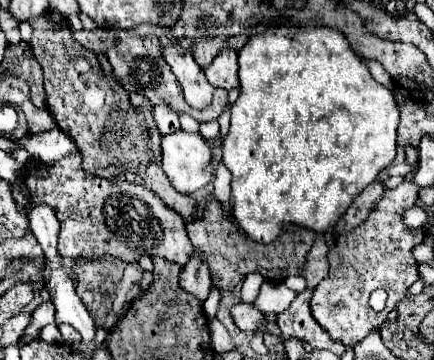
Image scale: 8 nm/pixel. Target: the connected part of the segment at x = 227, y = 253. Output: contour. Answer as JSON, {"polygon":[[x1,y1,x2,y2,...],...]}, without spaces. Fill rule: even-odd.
{"polygon":[[215,198,205,202,201,208,203,210,201,210,199,218,195,218,193,222,187,224,187,234,193,244,193,250,199,252,203,262,207,262,207,266,209,266,213,288,217,288,221,292,233,290,243,280,243,276,247,276,251,272,259,272,269,282,281,282,285,276,301,272,301,268,305,264,305,256,313,246,315,234,301,230,301,236,295,236,295,234,287,232,271,244,257,244,257,242,245,240,237,234,235,224,231,224,227,220,227,216,221,210,221,204]]}

